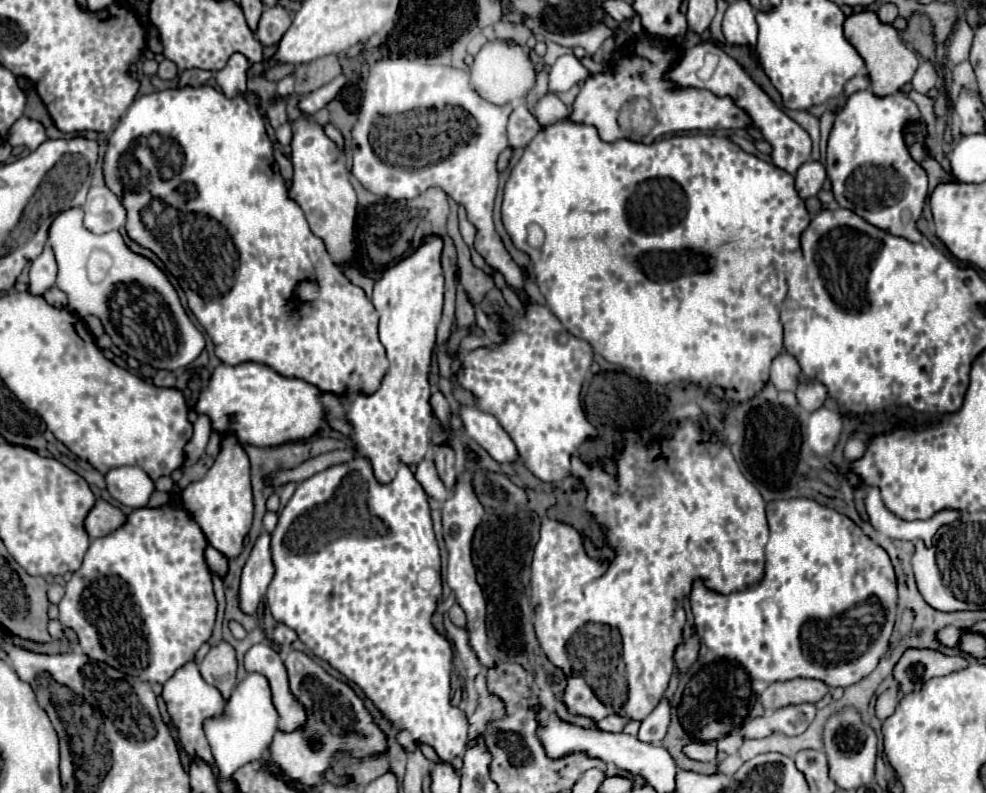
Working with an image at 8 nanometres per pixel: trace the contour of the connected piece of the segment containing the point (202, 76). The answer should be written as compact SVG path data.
M188 69L188 71L182 73L178 85L180 85L180 87L184 87L184 85L192 85L192 87L204 85L212 75L214 75L212 71L204 71L204 69Z

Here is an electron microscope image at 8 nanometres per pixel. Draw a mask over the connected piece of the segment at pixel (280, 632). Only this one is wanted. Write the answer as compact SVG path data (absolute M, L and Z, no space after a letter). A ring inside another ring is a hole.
M276 625L276 629L274 629L274 643L278 643L280 647L288 647L292 641L296 641L296 633L290 629L290 627L286 627L286 625Z

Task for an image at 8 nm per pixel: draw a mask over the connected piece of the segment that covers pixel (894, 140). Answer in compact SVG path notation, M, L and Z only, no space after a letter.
M868 89L858 91L838 113L826 155L826 169L832 179L832 191L838 205L852 209L874 227L914 243L924 239L924 235L916 229L916 221L926 201L928 179L926 171L910 159L902 129L908 121L918 117L920 111L916 103L904 93L876 97Z

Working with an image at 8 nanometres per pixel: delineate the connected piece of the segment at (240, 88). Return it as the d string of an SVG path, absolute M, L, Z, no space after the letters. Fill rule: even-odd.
M234 53L226 67L216 71L216 81L226 97L246 95L246 81L248 81L250 61L242 53Z

